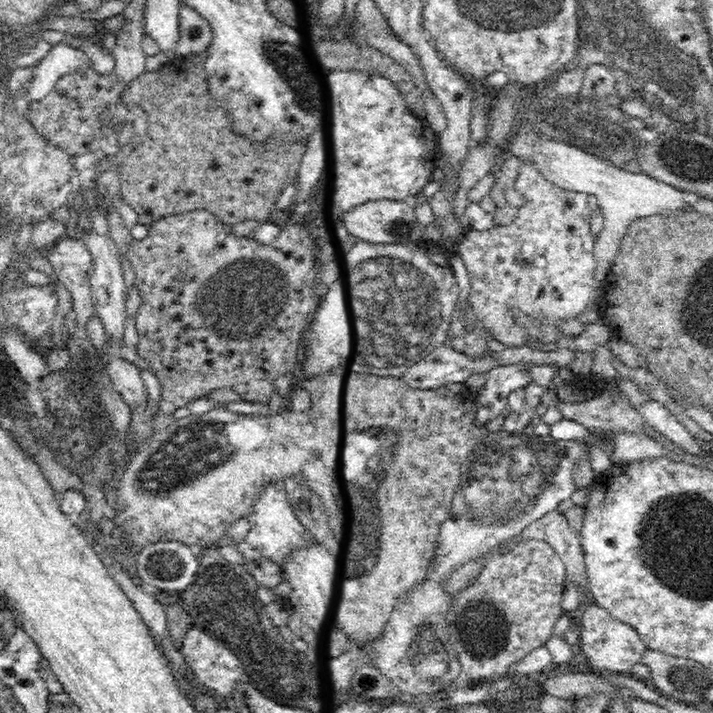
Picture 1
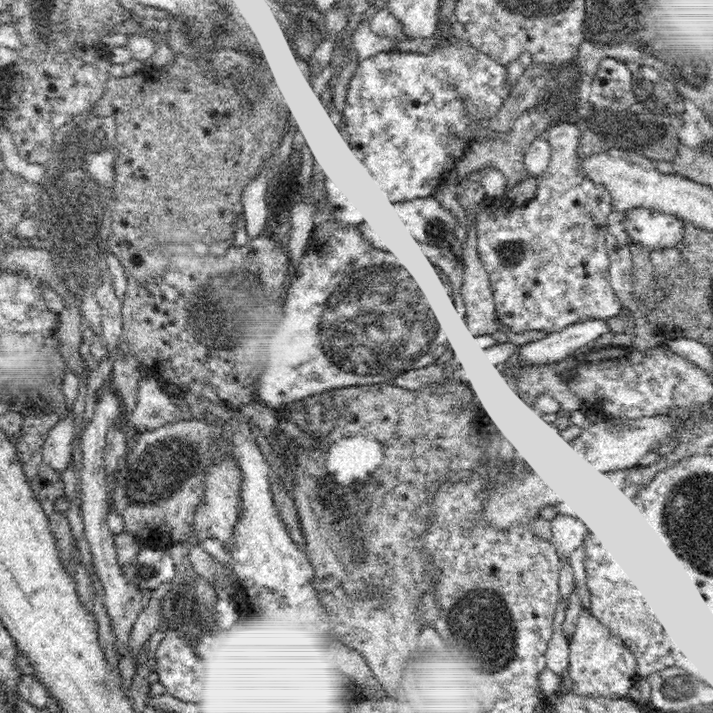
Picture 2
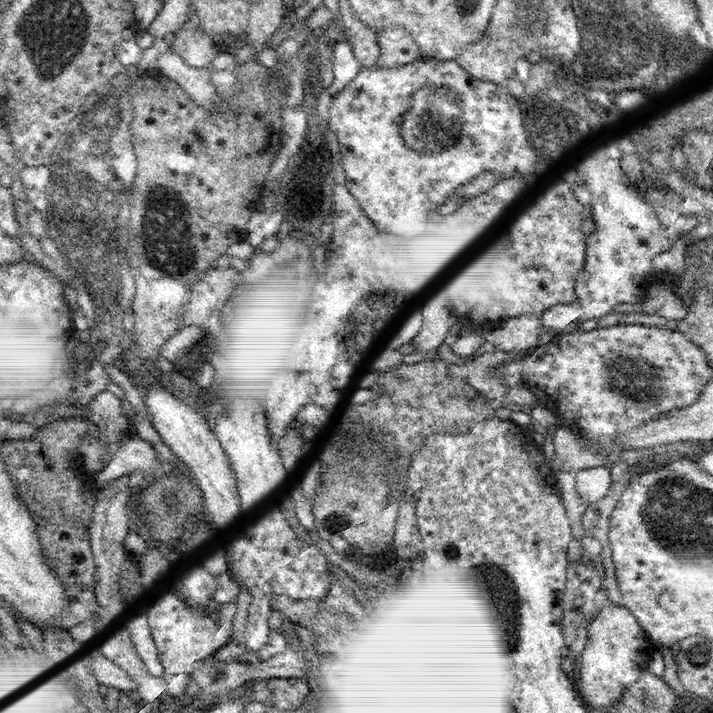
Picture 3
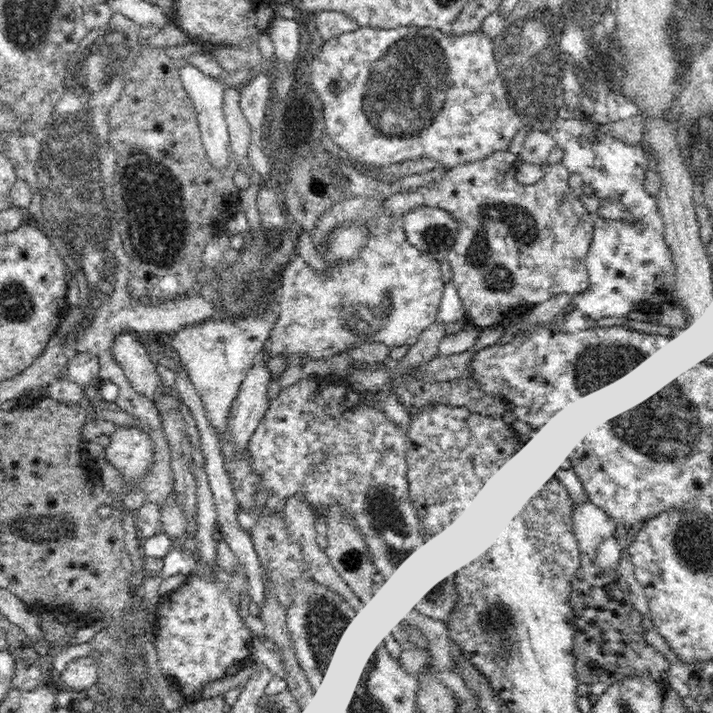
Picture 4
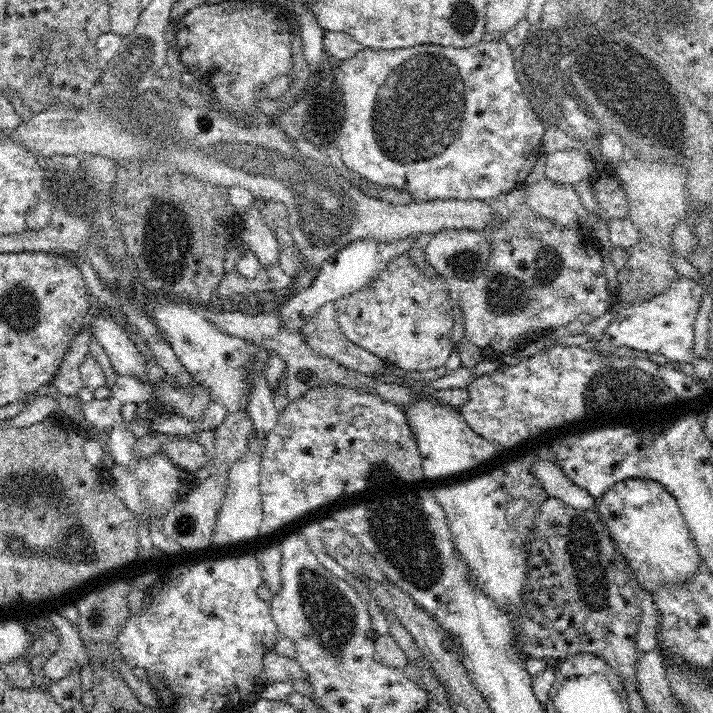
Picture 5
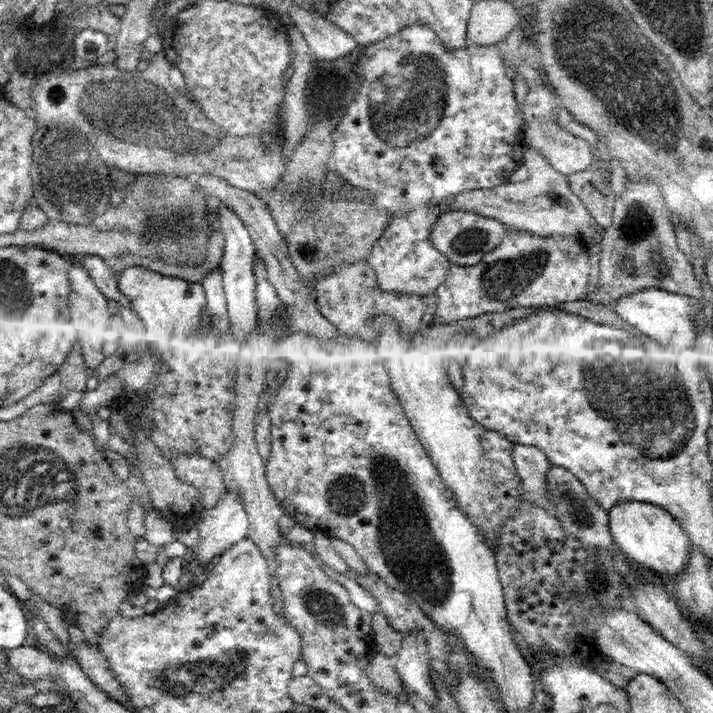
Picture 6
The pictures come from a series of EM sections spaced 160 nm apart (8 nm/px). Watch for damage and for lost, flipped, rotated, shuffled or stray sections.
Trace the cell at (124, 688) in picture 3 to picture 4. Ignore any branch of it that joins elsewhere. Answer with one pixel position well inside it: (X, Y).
(82, 675)

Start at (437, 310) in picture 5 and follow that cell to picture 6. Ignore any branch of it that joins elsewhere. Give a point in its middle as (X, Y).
(349, 297)

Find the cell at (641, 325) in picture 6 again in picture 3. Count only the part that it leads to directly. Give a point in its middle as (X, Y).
(628, 234)

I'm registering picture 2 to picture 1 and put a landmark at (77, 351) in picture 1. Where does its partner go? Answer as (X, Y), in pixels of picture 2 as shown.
(65, 353)

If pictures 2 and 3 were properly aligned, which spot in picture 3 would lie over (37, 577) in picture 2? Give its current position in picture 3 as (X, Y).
(50, 590)

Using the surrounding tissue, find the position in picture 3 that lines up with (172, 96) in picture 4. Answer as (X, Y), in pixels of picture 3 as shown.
(189, 126)

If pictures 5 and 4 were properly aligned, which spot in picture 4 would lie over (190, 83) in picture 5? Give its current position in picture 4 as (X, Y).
(172, 63)

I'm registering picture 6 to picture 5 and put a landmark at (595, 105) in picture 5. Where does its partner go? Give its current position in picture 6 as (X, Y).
(587, 97)

